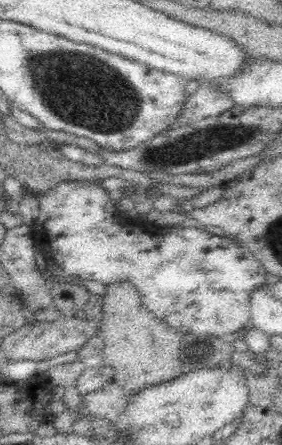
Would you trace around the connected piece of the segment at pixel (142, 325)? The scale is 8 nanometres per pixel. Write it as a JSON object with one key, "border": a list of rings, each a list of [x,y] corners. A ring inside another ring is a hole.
{"border":[[[125,279],[106,285],[106,294],[102,295],[101,306],[98,328],[103,341],[104,364],[113,372],[113,381],[121,384],[127,397],[137,394],[145,385],[157,384],[181,376],[182,361],[179,358],[179,349],[182,346],[182,333],[167,325],[163,319],[143,306],[141,294],[134,283]]]}

